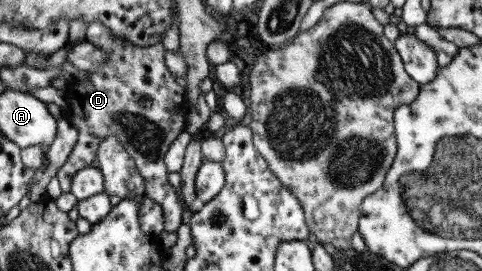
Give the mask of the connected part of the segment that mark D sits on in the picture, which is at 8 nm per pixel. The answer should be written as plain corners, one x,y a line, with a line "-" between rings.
99,21
87,24
84,40
107,53
107,60
87,72
85,78
68,83
67,109
64,118
76,129
76,142
68,159
56,171
61,193
68,193
76,171
95,165
96,150
105,137
113,135
134,160
144,183
144,196
152,199
162,211
162,231
176,232
182,221
183,206
178,189
170,186
164,166
164,153
176,136
185,129
183,87
174,82
164,61
160,42
138,47
111,35

